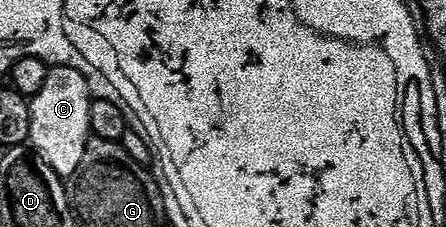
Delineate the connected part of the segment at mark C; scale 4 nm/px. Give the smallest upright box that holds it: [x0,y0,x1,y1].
[29,66,92,180]

